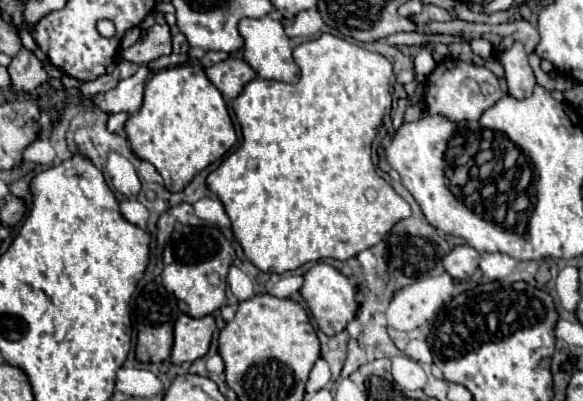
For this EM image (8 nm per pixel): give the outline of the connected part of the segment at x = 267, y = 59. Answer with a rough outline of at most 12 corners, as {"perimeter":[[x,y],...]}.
{"perimeter":[[243,18],[245,62],[269,80],[299,80],[279,20]]}

